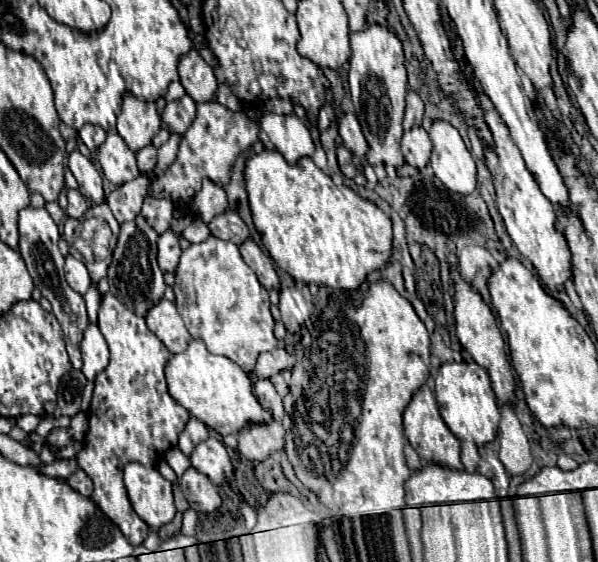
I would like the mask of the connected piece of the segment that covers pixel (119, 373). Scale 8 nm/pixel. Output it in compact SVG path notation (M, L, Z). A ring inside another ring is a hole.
M105 294L101 300L99 330L111 350L111 362L95 378L89 430L83 450L77 454L77 462L95 484L91 496L93 502L97 502L97 506L119 526L133 546L139 546L149 534L149 526L129 504L123 484L123 466L127 462L139 462L143 466L157 464L169 448L177 446L177 438L189 420L189 412L167 392L165 366L171 356L169 350L147 328L145 320L129 312L113 294Z

